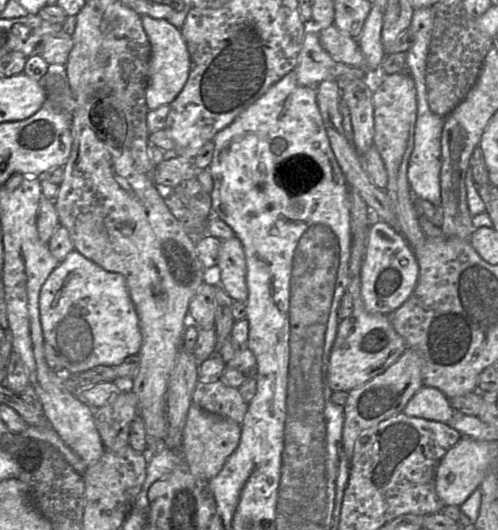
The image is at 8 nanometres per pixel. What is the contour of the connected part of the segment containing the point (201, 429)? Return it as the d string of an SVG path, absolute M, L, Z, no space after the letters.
M191 405L183 430L181 455L191 471L208 481L217 476L240 443L242 425Z

